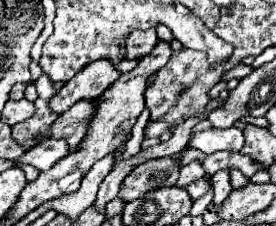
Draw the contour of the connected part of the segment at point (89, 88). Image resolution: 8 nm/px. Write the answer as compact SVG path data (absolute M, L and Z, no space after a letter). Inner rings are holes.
M96 61L88 67L84 67L72 81L68 81L56 97L52 97L50 105L56 113L64 113L70 105L74 105L80 99L92 99L98 97L106 87L110 87L120 77L120 71L112 61Z

